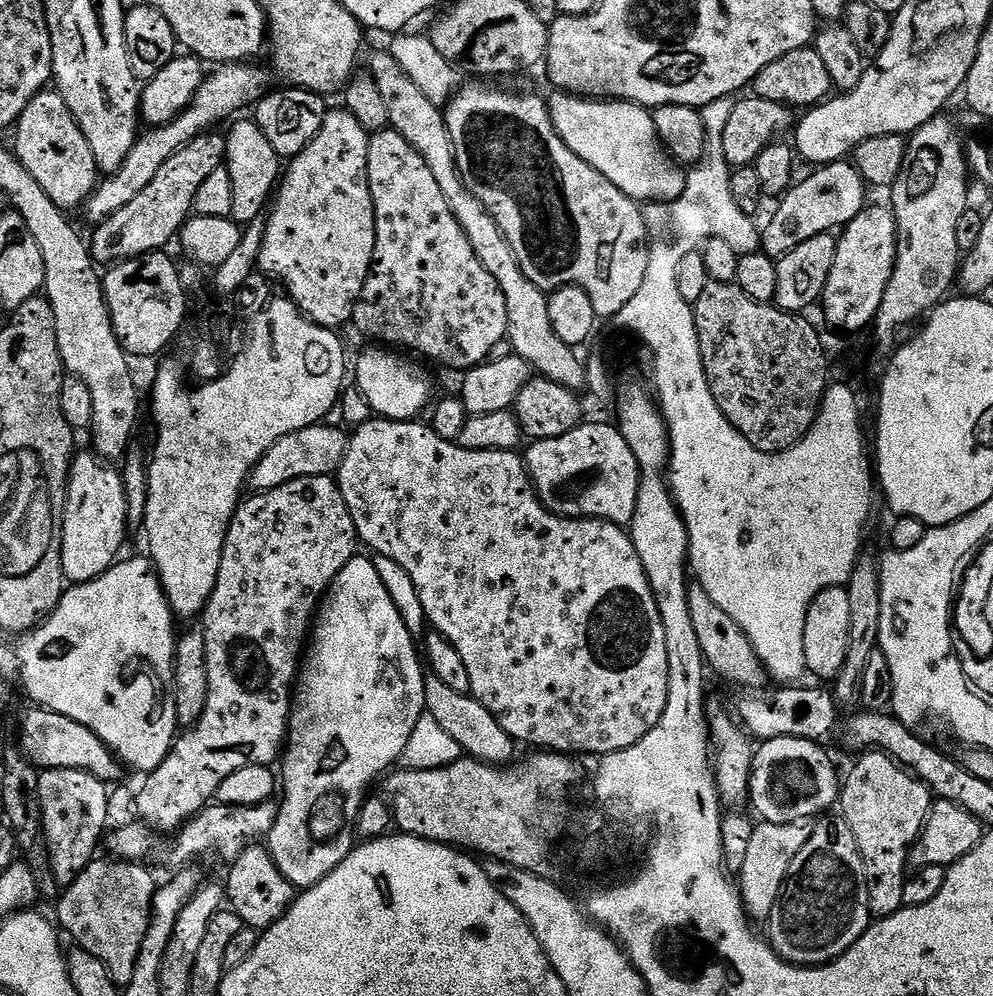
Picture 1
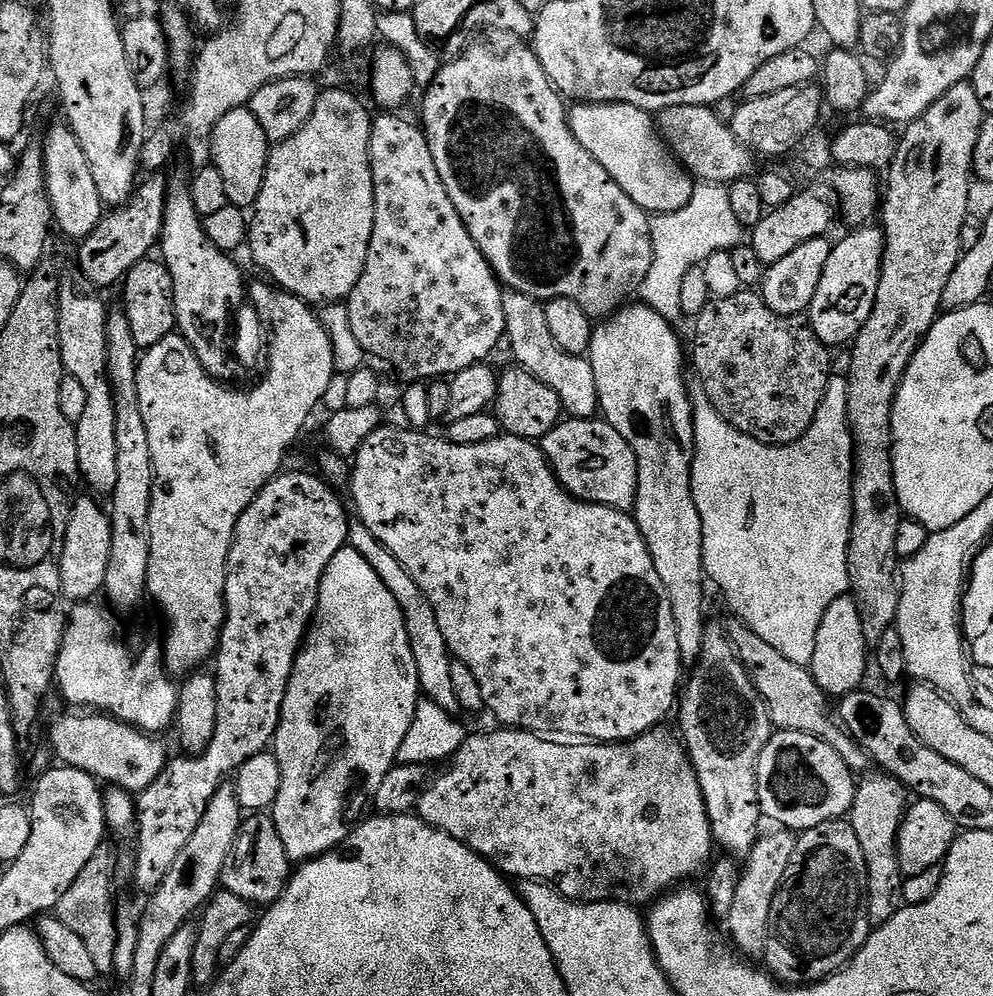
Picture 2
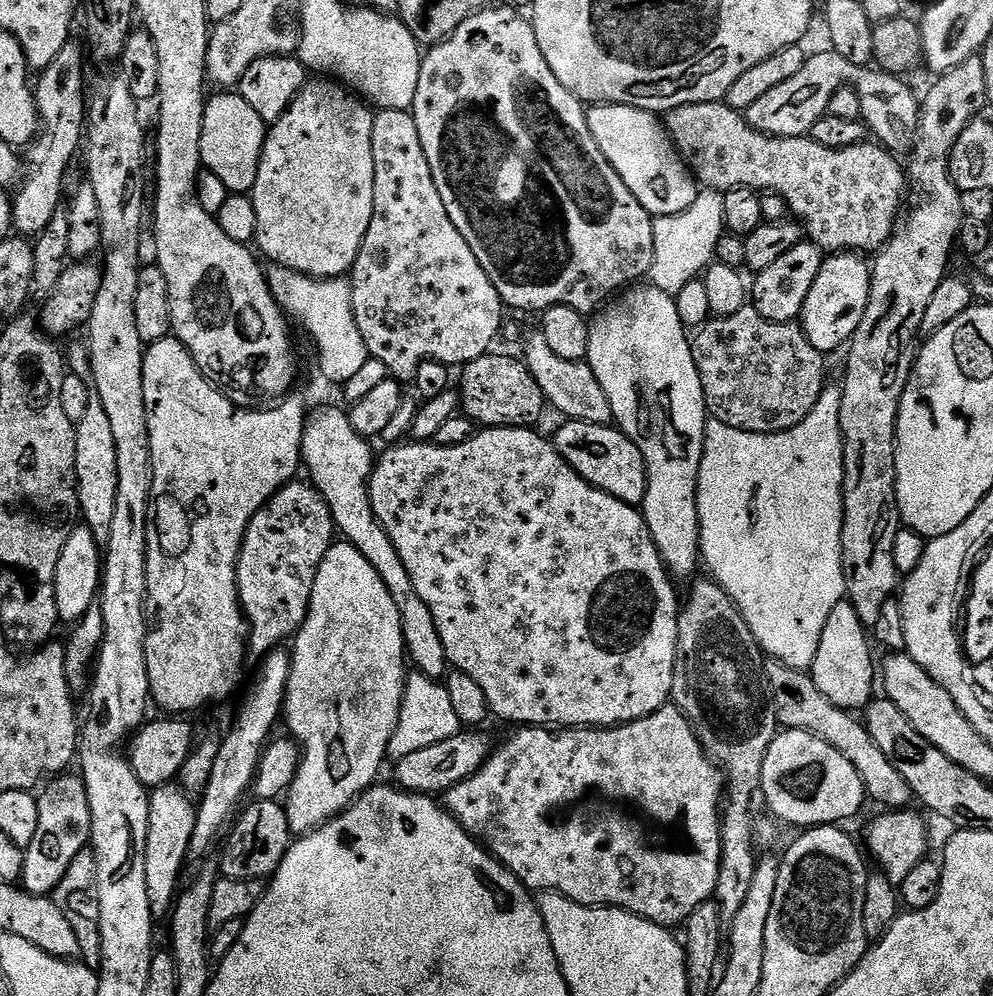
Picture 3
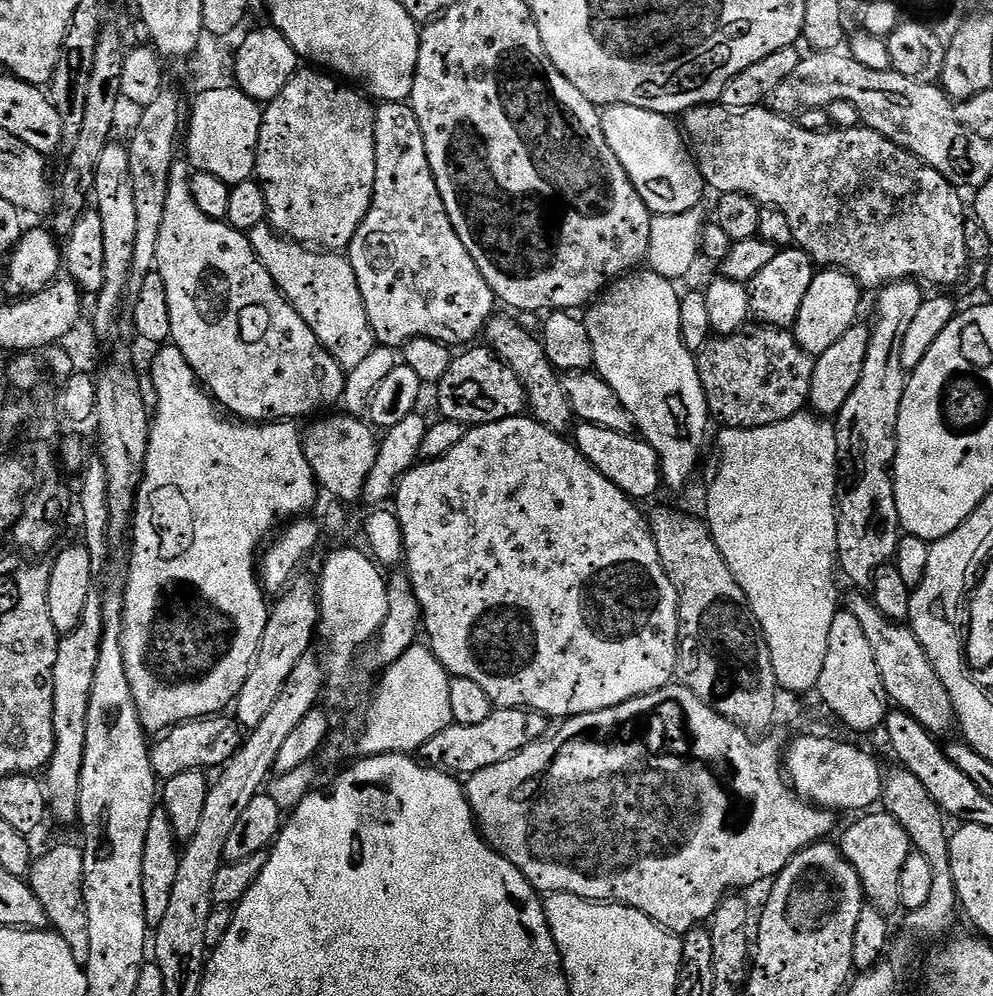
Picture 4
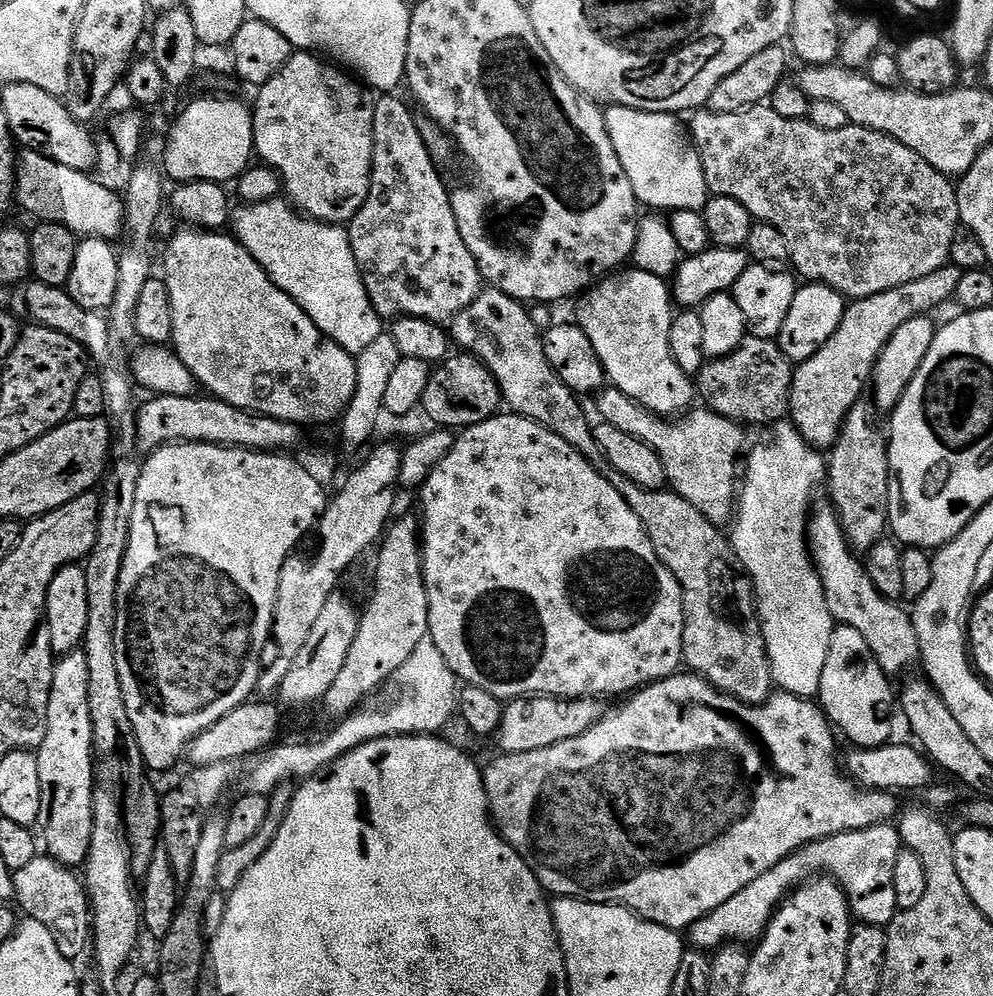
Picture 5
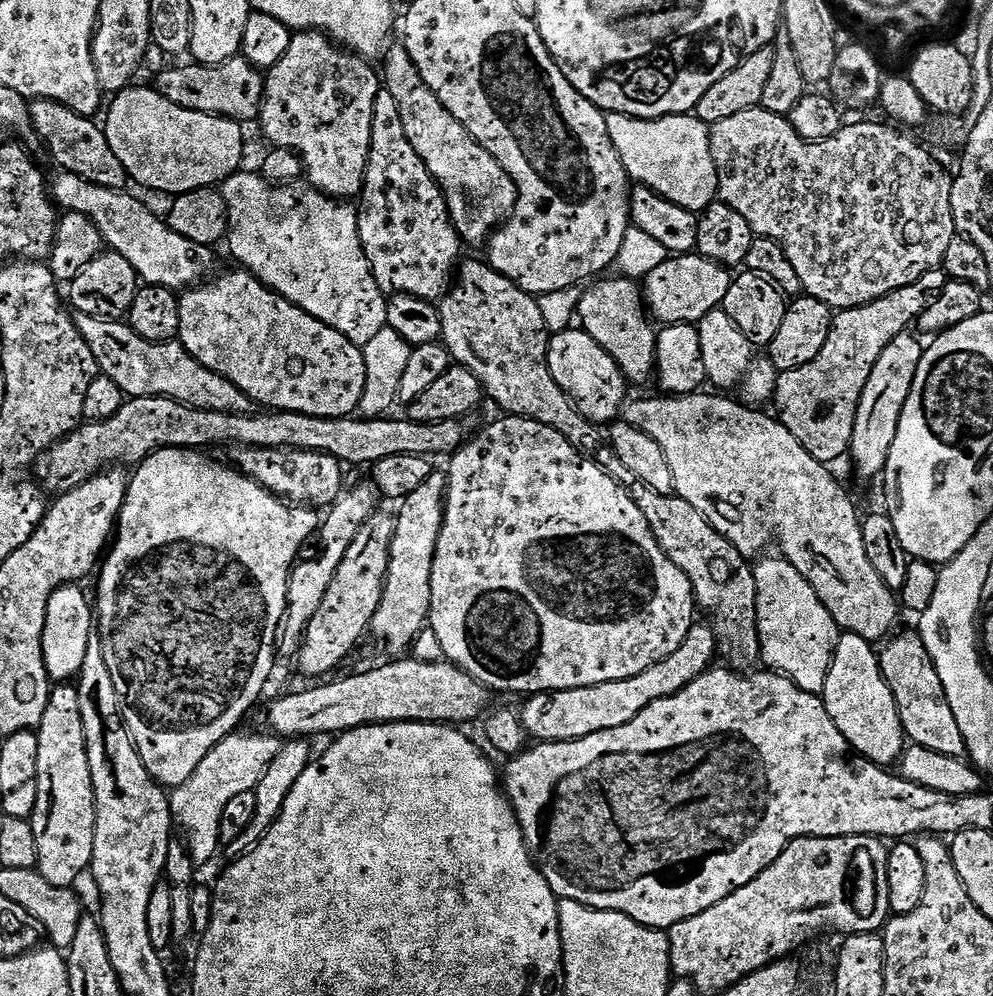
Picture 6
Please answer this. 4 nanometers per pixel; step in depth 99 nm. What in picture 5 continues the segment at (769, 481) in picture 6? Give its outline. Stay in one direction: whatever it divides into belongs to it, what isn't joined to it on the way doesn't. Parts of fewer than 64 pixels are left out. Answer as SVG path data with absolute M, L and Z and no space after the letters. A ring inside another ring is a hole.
M611 386L601 388L595 400L596 412L603 423L618 426L618 430L623 430L625 434L630 434L634 438L646 442L656 451L668 475L671 491L686 498L686 502L690 502L690 506L694 506L705 518L717 526L727 525L733 519L734 501L738 496L736 459L739 458L740 447L744 444L745 429L741 425L736 424L730 418L722 418L717 412L712 412L706 406L693 407L676 419L658 416L649 408L643 408L641 404L637 404L626 394L622 394L622 390ZM824 502L824 504L817 503L815 505L808 522L807 538L808 555L812 558L817 574L820 575L820 581L824 587L824 597L833 621L837 625L845 624L858 630L858 634L862 634L862 638L866 638L866 646L870 646L878 666L882 666L882 670L889 678L896 678L899 672L904 672L907 668L914 667L915 664L917 667L920 660L920 643L918 634L912 625L911 615L907 611L903 612L897 601L888 600L882 594L878 594L874 582L870 582L867 567L862 563L861 557L849 546L840 520L836 516L836 510L831 503Z

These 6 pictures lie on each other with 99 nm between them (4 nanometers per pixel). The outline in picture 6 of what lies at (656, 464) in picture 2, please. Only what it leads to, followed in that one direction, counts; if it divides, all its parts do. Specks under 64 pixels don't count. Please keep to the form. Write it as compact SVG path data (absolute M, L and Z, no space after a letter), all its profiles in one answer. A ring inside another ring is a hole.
M608 278L597 279L595 283L588 286L593 288L585 287L581 291L579 323L583 331L588 332L590 338L598 342L598 346L602 346L602 350L606 350L606 354L610 354L610 358L618 362L625 380L633 385L640 384L643 380L651 381L656 370L657 329L644 303L641 285L637 281L623 278L604 279Z

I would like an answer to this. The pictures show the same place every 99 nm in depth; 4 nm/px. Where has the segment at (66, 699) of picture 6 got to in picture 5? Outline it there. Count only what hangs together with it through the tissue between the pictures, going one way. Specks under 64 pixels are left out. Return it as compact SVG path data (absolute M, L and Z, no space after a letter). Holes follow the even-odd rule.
M82 650L67 652L55 661L52 689L46 710L46 738L36 752L38 774L42 777L42 810L38 832L47 855L76 870L87 861L94 830L92 756L94 726L90 718L90 665Z

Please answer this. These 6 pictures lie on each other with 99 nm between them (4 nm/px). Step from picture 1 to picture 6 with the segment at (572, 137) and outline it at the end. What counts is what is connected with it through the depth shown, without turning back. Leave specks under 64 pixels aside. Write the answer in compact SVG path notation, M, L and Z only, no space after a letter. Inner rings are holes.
M610 112L606 115L606 130L610 130L610 138L622 158L624 168L637 185L654 190L662 198L697 214L703 213L717 199L720 187L708 137L710 128L695 114L664 116L661 120L639 120L636 116Z

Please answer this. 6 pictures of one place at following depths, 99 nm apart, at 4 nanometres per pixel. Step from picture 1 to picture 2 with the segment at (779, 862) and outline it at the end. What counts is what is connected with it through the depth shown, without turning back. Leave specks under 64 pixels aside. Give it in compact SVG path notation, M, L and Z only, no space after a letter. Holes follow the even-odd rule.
M772 830L769 834L761 835L756 841L754 850L746 858L738 882L738 894L734 894L730 916L724 926L727 939L739 955L745 958L763 957L766 950L766 938L770 926L770 910L774 906L774 898L782 886L782 878L786 874L786 866L790 866L790 858L794 858L797 837L788 830Z

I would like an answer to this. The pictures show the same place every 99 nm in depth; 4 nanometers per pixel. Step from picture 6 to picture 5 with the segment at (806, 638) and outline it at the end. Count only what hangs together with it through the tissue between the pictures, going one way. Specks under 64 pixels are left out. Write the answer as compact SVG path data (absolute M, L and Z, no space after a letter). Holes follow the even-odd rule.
M781 422L771 429L772 440L768 440L765 444L760 444L748 456L748 473L743 473L742 483L738 488L738 499L734 504L734 519L731 521L730 543L732 551L735 552L740 560L740 566L748 573L748 579L752 581L752 590L756 594L756 606L760 613L760 625L764 631L764 641L766 642L766 650L770 658L770 666L772 667L773 685L781 692L789 692L795 696L803 696L805 698L816 698L820 694L820 683L822 682L822 669L826 666L826 654L830 654L830 638L832 637L832 629L834 621L828 603L824 597L824 587L820 581L820 575L817 574L813 565L811 556L808 555L808 522L810 513L814 508L814 499L812 495L816 492L816 487L823 485L826 480L826 460L817 449L811 444L806 443L802 438L802 434L797 430L796 425L791 422Z

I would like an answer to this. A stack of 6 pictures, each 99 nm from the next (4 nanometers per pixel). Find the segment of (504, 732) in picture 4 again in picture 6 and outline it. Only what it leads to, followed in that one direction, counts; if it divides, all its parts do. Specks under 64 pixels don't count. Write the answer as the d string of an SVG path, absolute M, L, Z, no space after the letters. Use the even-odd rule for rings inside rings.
M693 623L686 634L682 646L670 654L662 662L650 666L650 670L642 670L642 674L634 674L634 678L622 678L622 682L602 682L598 686L582 686L574 690L562 690L551 693L545 699L543 695L532 694L527 697L524 709L519 709L520 725L533 741L545 744L570 742L578 738L586 738L590 734L598 734L602 730L614 730L618 726L626 726L646 706L658 702L662 698L670 698L678 694L690 682L694 682L701 674L713 667L718 656L716 634L707 623Z

